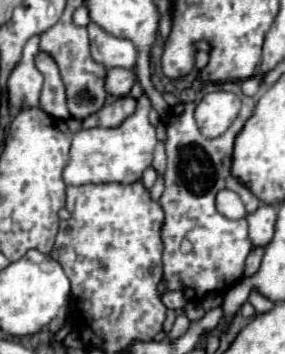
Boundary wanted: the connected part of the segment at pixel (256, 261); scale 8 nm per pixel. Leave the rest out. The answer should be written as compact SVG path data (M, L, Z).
M257 247L257 249L253 249L251 253L249 253L249 257L247 257L247 261L245 261L245 277L251 277L251 275L255 275L257 271L259 271L259 265L261 265L261 257L263 257L263 249L261 247Z

